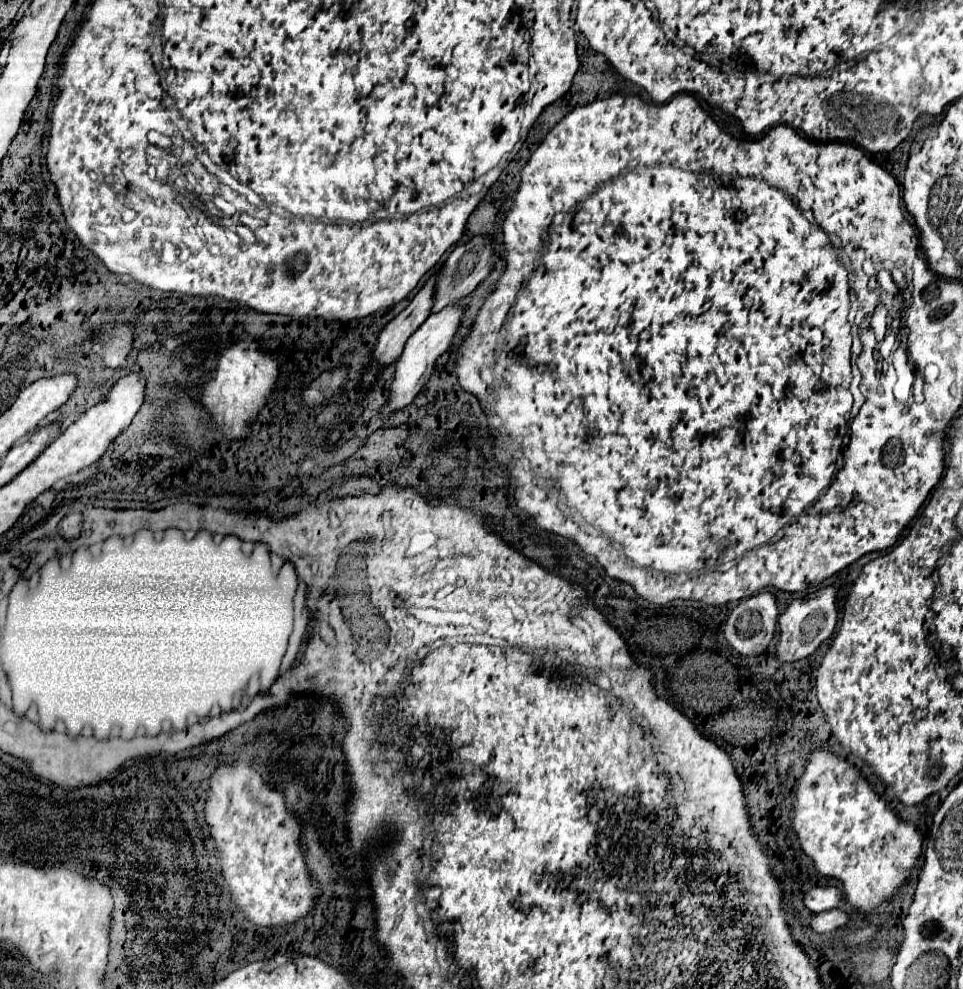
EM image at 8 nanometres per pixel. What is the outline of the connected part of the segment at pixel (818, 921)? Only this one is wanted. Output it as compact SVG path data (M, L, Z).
M831 909L827 913L819 913L813 917L811 921L811 929L819 931L819 933L831 933L831 931L837 931L841 927L845 927L849 923L849 913L841 911L841 909Z

